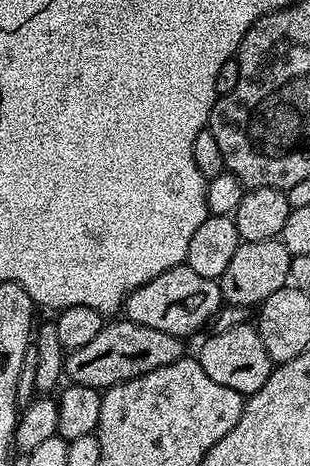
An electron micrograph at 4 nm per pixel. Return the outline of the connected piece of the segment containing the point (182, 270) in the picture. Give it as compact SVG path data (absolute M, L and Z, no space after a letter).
M182 263L133 290L127 296L125 316L141 326L153 326L153 330L165 330L165 334L188 338L201 331L206 324L208 327L224 304L218 280L201 278L201 274Z

